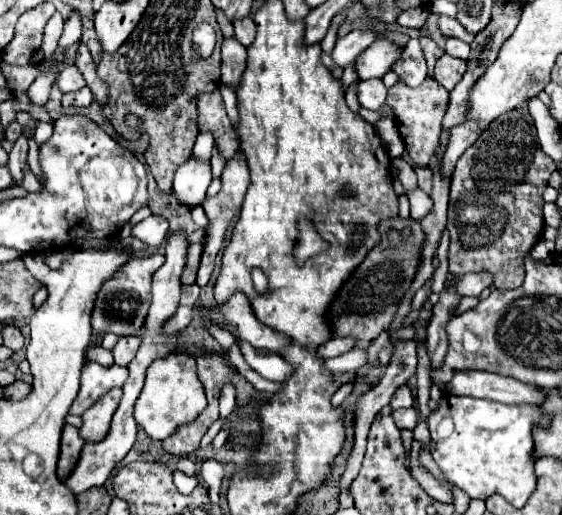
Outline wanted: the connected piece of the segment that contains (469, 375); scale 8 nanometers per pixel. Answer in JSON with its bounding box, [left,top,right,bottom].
[447,370,545,404]

